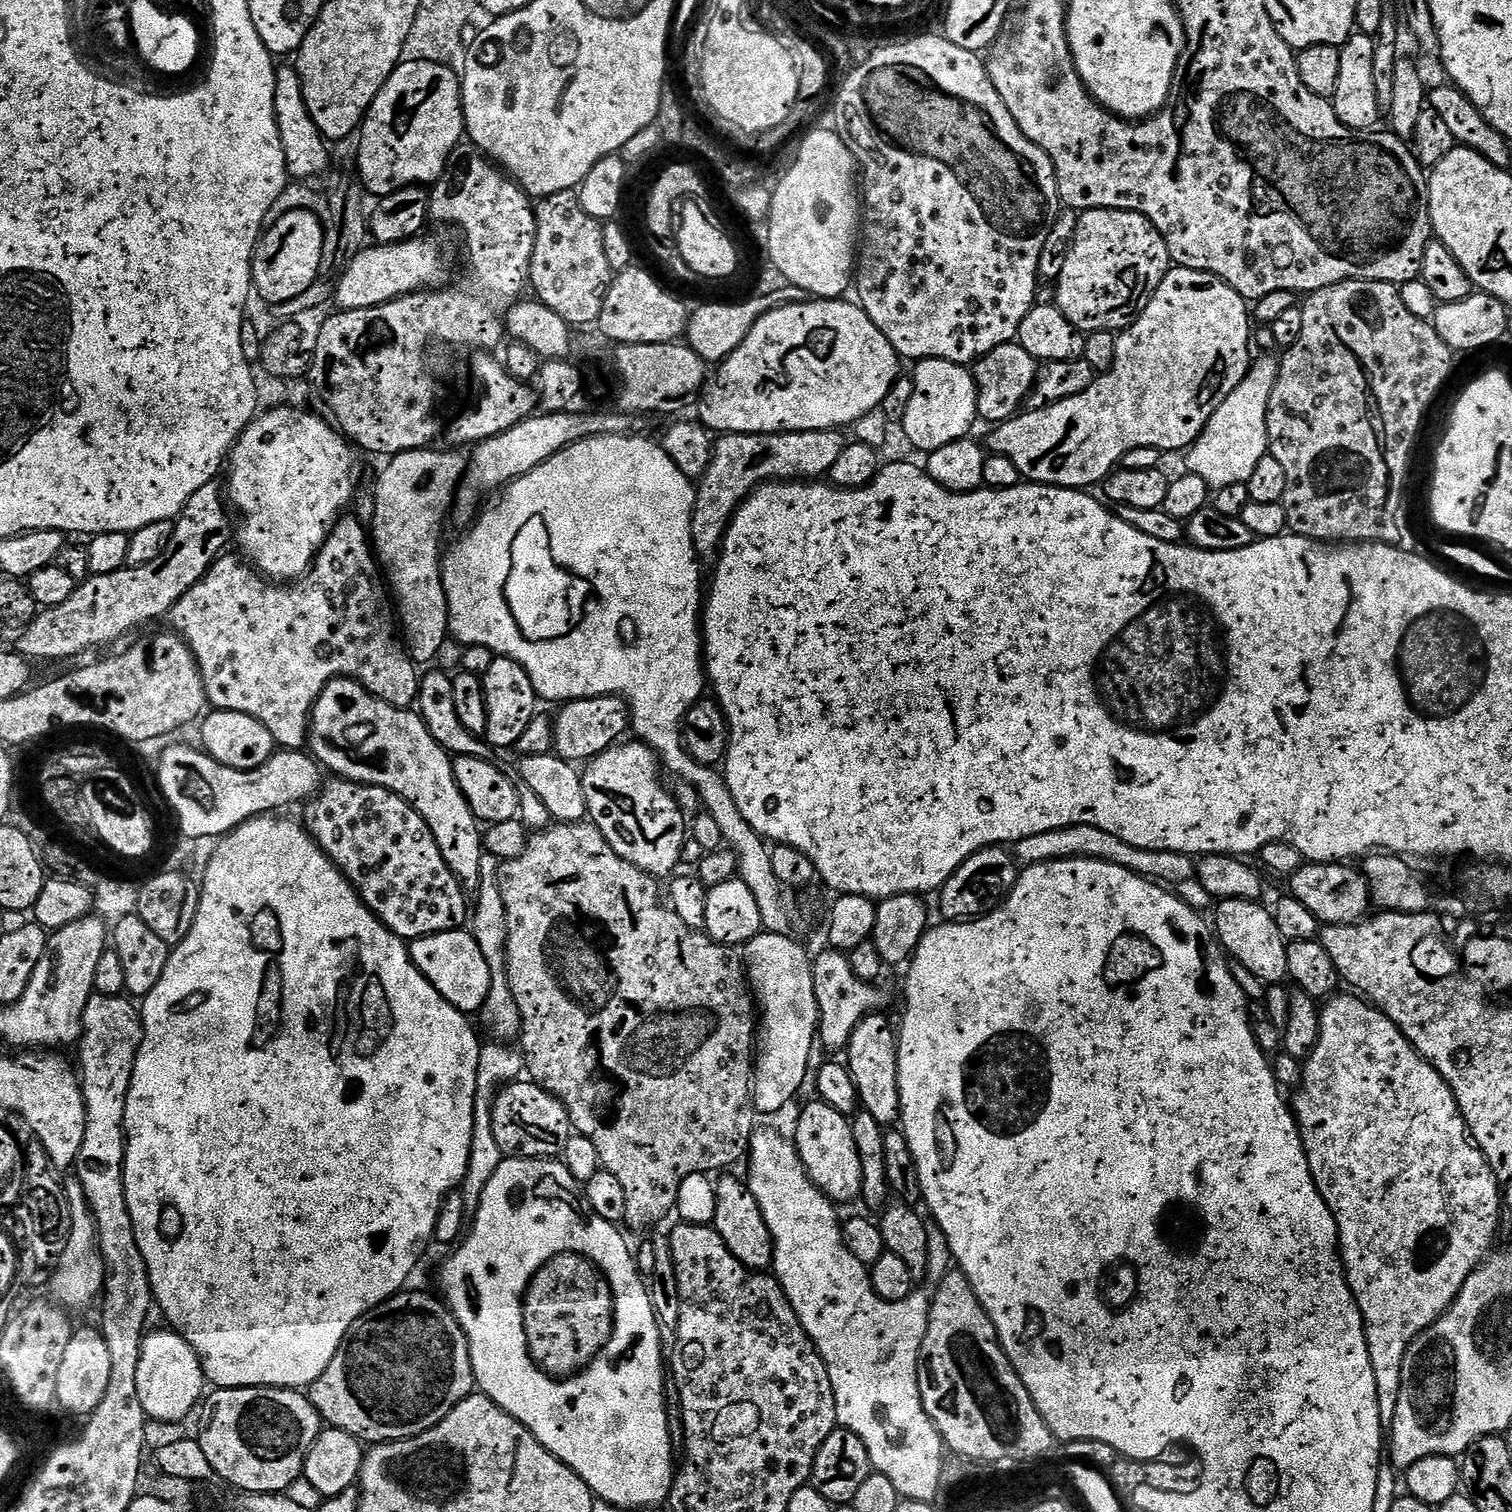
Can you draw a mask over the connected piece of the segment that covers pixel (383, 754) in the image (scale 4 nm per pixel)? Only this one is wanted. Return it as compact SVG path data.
M331 680L312 707L308 740L311 755L327 771L329 768L337 777L356 784L373 784L402 797L423 818L426 826L430 826L438 842L438 850L442 850L442 858L446 858L446 866L460 879L460 887L465 890L478 888L479 867L486 852L482 828L454 778L453 757L431 736L419 711L395 708L385 700L379 700L373 692L367 692L356 680Z

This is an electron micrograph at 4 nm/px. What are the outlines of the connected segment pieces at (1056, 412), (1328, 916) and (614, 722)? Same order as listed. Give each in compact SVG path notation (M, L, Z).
M1173 266L1169 268L1166 278L1162 278L1158 290L1148 299L1148 305L1137 315L1134 323L1116 336L1116 357L1110 371L1097 375L1092 385L1074 398L1066 398L1042 410L1024 410L1010 417L1009 420L1000 421L991 429L992 433L988 436L988 444L986 443L987 451L997 456L1010 458L1010 462L1018 466L1020 475L1025 481L1034 484L1052 484L1055 488L1088 490L1091 489L1091 484L1103 485L1104 481L1117 471L1118 465L1126 454L1130 454L1130 450L1157 448L1162 454L1176 452L1179 448L1187 450L1203 434L1204 427L1210 422L1214 410L1218 410L1218 406L1222 406L1222 402L1226 402L1226 398L1230 398L1232 391L1246 378L1254 360L1253 354L1248 353L1248 343L1252 340L1252 326L1254 327L1250 319L1249 301L1240 296L1238 290L1234 290L1222 278L1209 272Z
M1306 862L1294 873L1287 877L1290 896L1306 906L1314 918L1321 925L1350 925L1360 922L1369 915L1370 893L1368 891L1368 880L1363 871L1356 872L1344 862L1335 864L1317 864Z
M598 696L594 700L570 700L563 705L560 713L555 713L554 727L552 730L552 742L555 755L569 762L587 762L596 756L601 756L608 748L611 748L625 739L624 731L630 728L630 713L627 703L619 696Z

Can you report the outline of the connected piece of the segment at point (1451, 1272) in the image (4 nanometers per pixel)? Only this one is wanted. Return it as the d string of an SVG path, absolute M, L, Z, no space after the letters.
M1356 994L1350 995L1352 996L1336 996L1328 1005L1320 1008L1318 1042L1312 1047L1311 1052L1307 1053L1302 1064L1303 1076L1294 1092L1294 1115L1306 1150L1310 1174L1326 1206L1336 1219L1340 1235L1340 1258L1344 1261L1344 1277L1348 1279L1356 1305L1360 1307L1360 1312L1364 1316L1364 1333L1368 1339L1370 1362L1374 1366L1374 1378L1378 1386L1380 1418L1385 1422L1391 1422L1396 1409L1396 1392L1400 1388L1402 1362L1406 1350L1418 1334L1427 1330L1443 1312L1447 1312L1456 1303L1456 1295L1460 1293L1462 1286L1472 1277L1473 1272L1481 1267L1486 1253L1493 1247L1492 1239L1495 1238L1496 1227L1500 1224L1502 1193L1484 1153L1468 1135L1468 1128L1464 1124L1463 1116L1460 1115L1459 1102L1456 1101L1452 1087L1444 1081L1442 1074L1438 1074L1434 1065L1424 1059L1420 1051L1404 1037L1402 1030L1398 1030L1398 1026L1390 1022L1390 1018L1386 1018L1384 1012L1367 999Z

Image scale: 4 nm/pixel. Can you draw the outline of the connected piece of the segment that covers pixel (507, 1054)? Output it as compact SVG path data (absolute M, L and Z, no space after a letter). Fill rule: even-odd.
M504 1042L488 1043L485 1043L480 1050L478 1082L476 1083L476 1121L474 1122L474 1134L470 1142L470 1162L462 1185L468 1214L474 1214L479 1210L480 1199L486 1190L486 1182L490 1182L490 1178L494 1178L494 1170L498 1170L500 1163L506 1159L502 1150L498 1148L494 1133L491 1130L492 1104L495 1102L497 1093L500 1092L502 1086L513 1081L519 1081L525 1071L523 1055L515 1047Z

